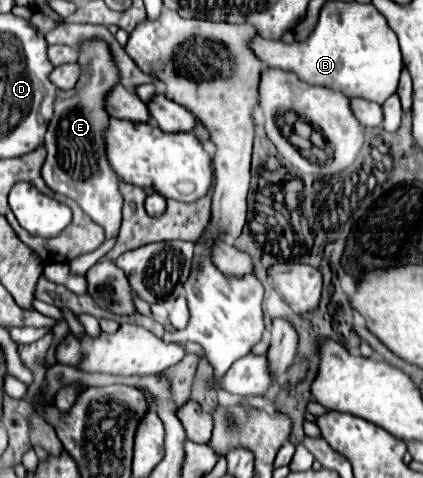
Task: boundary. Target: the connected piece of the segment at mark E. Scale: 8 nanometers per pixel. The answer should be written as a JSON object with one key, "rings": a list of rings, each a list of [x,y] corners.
{"rings":[[[100,40],[80,46],[78,64],[82,66],[82,76],[72,90],[60,92],[54,116],[48,124],[44,140],[48,156],[42,166],[42,178],[54,192],[74,198],[78,206],[104,228],[106,238],[116,238],[122,222],[122,196],[118,192],[118,176],[112,172],[104,150],[104,130],[108,126],[104,98],[120,76],[112,62],[108,44]]]}

